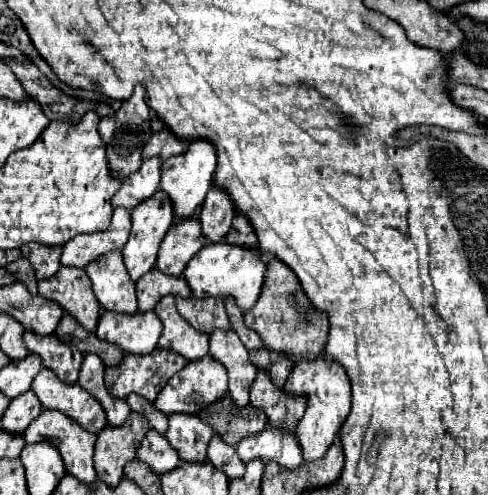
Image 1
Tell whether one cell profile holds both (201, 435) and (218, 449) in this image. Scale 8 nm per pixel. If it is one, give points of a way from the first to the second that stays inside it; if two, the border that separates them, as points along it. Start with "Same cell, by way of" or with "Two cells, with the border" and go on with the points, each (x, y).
Two cells, with the border (206, 460), (209, 443), (211, 442), (213, 435), (215, 434)

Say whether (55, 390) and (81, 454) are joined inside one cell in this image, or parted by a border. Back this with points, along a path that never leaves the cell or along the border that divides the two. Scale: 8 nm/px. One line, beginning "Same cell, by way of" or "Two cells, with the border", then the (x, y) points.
Two cells, with the border (44, 408), (58, 409), (65, 415), (75, 419), (87, 431), (96, 433)

